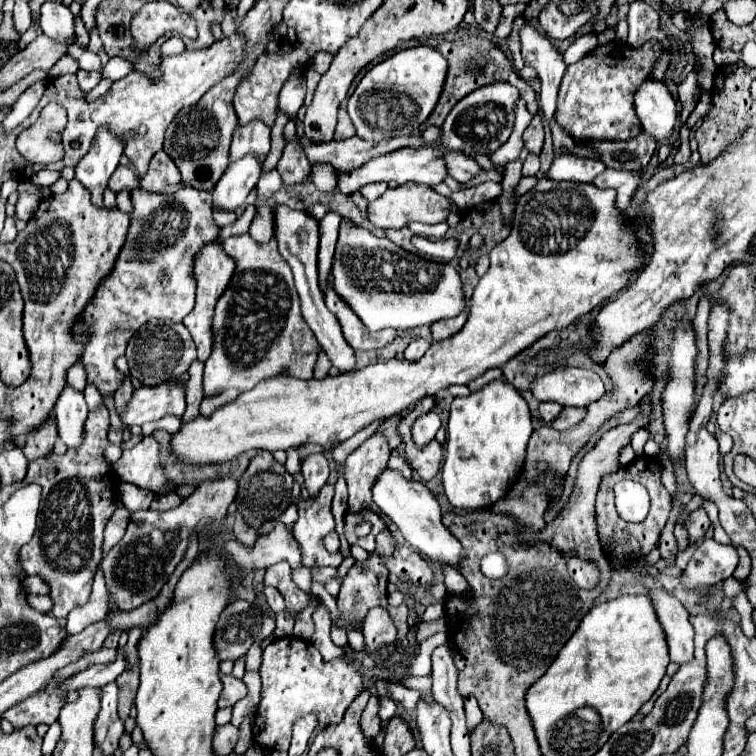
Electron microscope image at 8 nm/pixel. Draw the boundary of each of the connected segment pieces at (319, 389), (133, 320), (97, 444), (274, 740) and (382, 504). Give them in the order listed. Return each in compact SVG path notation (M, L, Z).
M542 177L532 191L518 199L510 235L490 251L490 269L484 277L480 277L474 295L468 301L470 315L462 331L450 339L432 343L418 363L388 359L358 371L326 377L322 381L302 381L290 375L264 379L264 383L258 383L252 391L218 407L210 417L198 415L184 423L170 439L174 457L190 465L212 465L230 461L250 449L286 451L288 447L300 447L304 443L316 443L324 449L332 449L336 439L346 441L372 421L400 415L426 395L436 395L436 391L450 385L466 385L486 369L502 367L524 347L530 347L532 341L538 341L548 331L568 327L574 319L616 295L628 279L640 271L642 253L634 235L628 231L626 221L622 221L622 215L614 209L614 197L616 191L612 189L596 189L590 183L568 183Z
M184 187L172 195L158 195L136 189L132 191L132 205L134 213L122 253L74 327L80 337L88 333L82 363L88 371L88 383L94 383L102 395L110 395L120 387L124 375L114 367L114 361L124 355L128 339L146 321L182 321L192 311L196 293L196 281L192 279L194 257L220 231L212 219L212 195L208 191Z
M100 405L96 411L88 413L88 419L84 423L84 443L80 447L68 449L62 457L50 453L42 459L34 459L28 465L28 473L24 477L26 483L38 483L42 487L42 505L38 513L38 529L34 537L20 549L20 561L26 575L38 575L44 581L50 583L50 597L54 601L52 615L58 619L66 619L70 609L80 607L88 601L94 573L100 565L100 545L102 545L102 533L106 527L106 521L118 507L118 477L114 475L112 465L104 459L104 451L108 445L108 427L110 427L110 415L104 405Z
M294 635L274 639L264 647L258 673L262 677L262 693L254 719L254 743L266 751L288 751L292 723L306 713L314 713L320 727L340 723L348 705L364 689L362 677L348 663L341 658L324 661L310 641Z
M386 469L386 471L382 471L380 477L376 477L376 483L372 485L372 501L384 515L388 515L398 525L404 539L414 549L418 549L422 555L426 555L426 557L430 557L434 561L450 563L450 565L458 567L458 563L460 563L460 559L464 555L464 547L442 525L440 505L438 505L438 501L434 499L434 495L428 491L428 487L422 481L404 479L398 471Z

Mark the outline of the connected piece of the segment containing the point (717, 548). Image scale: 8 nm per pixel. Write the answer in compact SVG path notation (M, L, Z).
M704 539L686 569L682 571L682 587L688 591L716 585L728 579L738 565L734 545L720 545L714 539Z

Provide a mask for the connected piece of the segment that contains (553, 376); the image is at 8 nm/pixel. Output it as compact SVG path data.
M566 367L534 379L530 391L538 401L556 401L562 407L588 407L598 401L606 389L594 371Z

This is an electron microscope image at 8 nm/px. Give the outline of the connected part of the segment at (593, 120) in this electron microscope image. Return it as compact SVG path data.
M648 41L640 49L632 49L626 43L608 43L602 47L596 47L592 53L582 57L578 63L570 65L566 69L566 75L560 85L560 95L558 95L558 123L560 127L572 135L574 139L614 139L614 141L624 141L632 139L640 133L640 121L634 111L634 93L638 85L650 77L652 67L662 53L662 45L658 41Z

